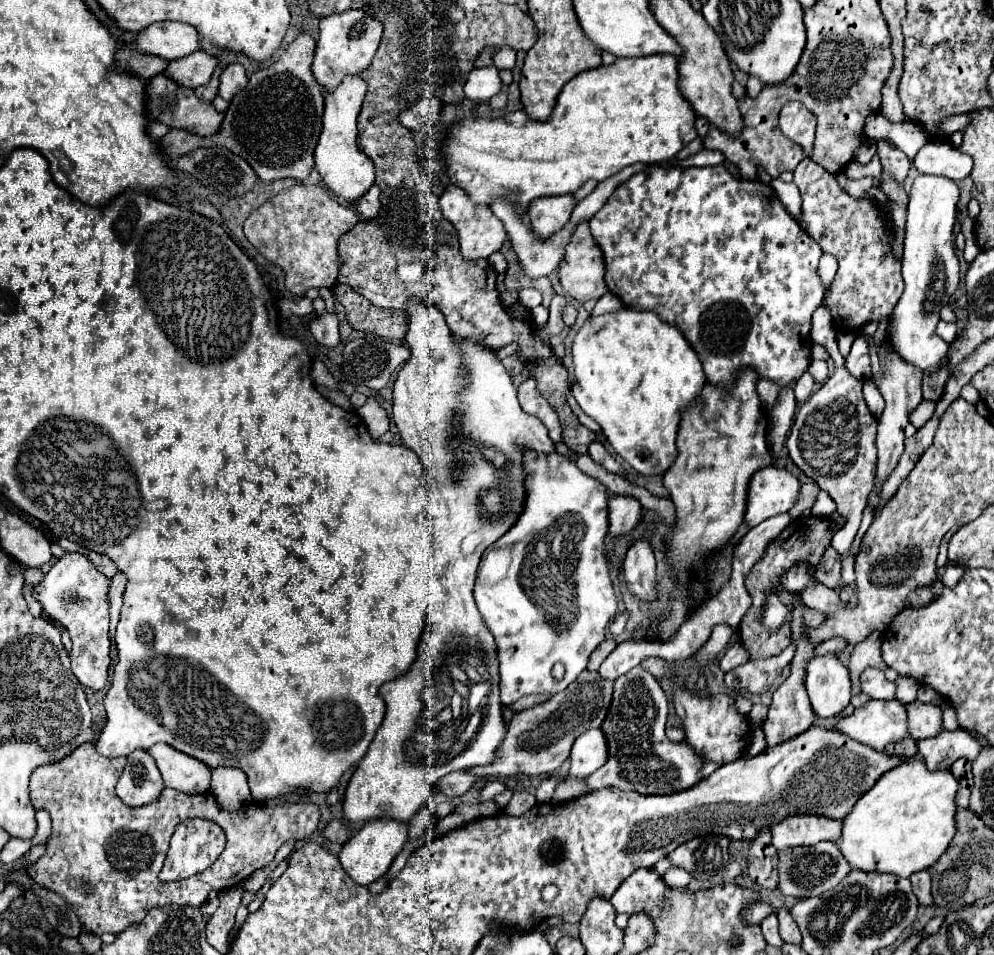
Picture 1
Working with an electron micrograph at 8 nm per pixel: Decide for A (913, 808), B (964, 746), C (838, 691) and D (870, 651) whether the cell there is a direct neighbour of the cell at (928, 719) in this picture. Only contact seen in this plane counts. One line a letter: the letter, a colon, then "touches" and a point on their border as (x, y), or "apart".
A: apart
B: touches (929, 737)
C: apart
D: apart

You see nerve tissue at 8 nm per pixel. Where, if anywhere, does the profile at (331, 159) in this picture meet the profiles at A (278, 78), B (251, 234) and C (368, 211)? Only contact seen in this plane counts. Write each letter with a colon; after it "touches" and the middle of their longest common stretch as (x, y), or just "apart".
A: touches (321, 130)
B: touches (336, 197)
C: touches (364, 195)

